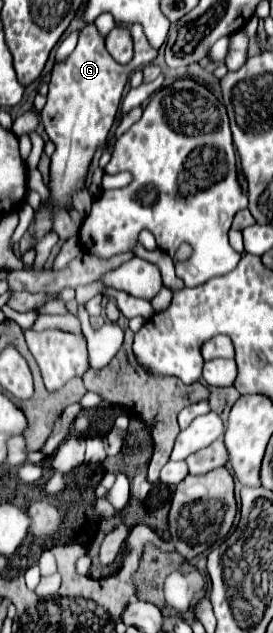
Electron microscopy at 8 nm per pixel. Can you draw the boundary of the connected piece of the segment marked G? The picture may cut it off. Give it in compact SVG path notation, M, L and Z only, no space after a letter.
M91 23L83 27L79 33L79 43L75 51L63 59L57 61L51 71L49 81L49 95L47 103L41 111L41 125L45 127L45 133L49 131L49 139L55 143L55 153L51 155L51 169L49 169L49 199L45 205L41 205L33 217L33 223L27 229L27 235L33 243L39 243L45 235L53 231L53 217L55 211L71 211L73 209L73 193L87 189L87 173L89 165L93 161L95 151L107 143L109 131L115 123L119 103L123 99L123 91L129 83L129 77L135 69L149 65L157 51L149 45L143 27L139 23L129 26L129 31L134 42L134 57L129 65L119 65L105 49L103 35L99 29Z

